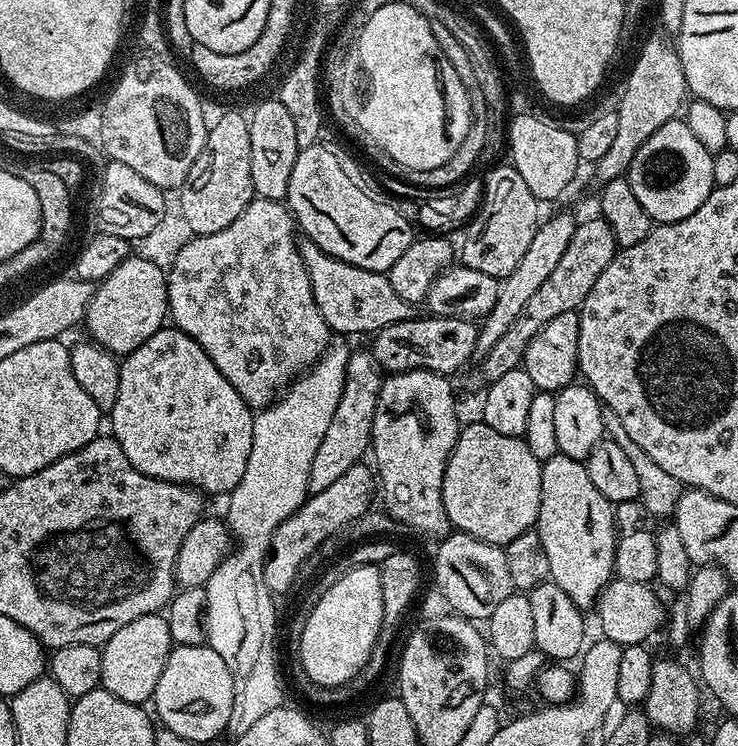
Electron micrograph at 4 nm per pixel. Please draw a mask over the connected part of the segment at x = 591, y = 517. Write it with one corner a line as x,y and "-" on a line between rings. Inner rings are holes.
557,454
543,461
540,466
542,486
540,487
540,509
534,525
538,538
542,538
542,547
546,549
546,558
550,561
550,579
582,610
588,610
599,600
602,590
615,573
615,550
618,539
616,520
612,517
614,505
590,482
588,465
585,461

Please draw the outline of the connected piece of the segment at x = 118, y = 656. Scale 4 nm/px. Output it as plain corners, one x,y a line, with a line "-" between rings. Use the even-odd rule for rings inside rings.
155,612
142,614
142,618
134,618
134,622
126,622
102,646
101,685
114,698
122,698
122,702
147,705
158,686
158,678
162,678
162,670
166,667
166,658
174,645
170,638
170,626
167,615

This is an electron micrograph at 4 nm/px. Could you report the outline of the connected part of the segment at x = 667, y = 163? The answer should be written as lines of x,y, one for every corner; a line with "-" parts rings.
677,118
666,122
666,126
654,130
654,134
642,142
638,154
634,154
634,162
630,162
626,173
630,190
634,190
638,202
642,202
642,210
646,210
646,214
656,224
676,224
682,218
690,218
690,214
694,214
694,210
698,210
698,206
710,198
714,187
712,157
713,153
708,152
706,146
702,146
702,142
698,142
697,136
690,131
687,119

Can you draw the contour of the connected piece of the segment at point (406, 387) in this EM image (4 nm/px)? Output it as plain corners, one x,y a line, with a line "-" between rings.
421,368
385,375
380,385
380,397
372,423
370,452
371,455
376,455
374,468
378,473
379,491
380,488
384,491
387,515
403,527
405,524
408,528
417,528
420,532
429,532
432,536
437,535
436,537
447,533
450,528
442,502
442,478
448,455
454,450
462,427
462,420
456,417
456,396
452,393
452,382
447,376

